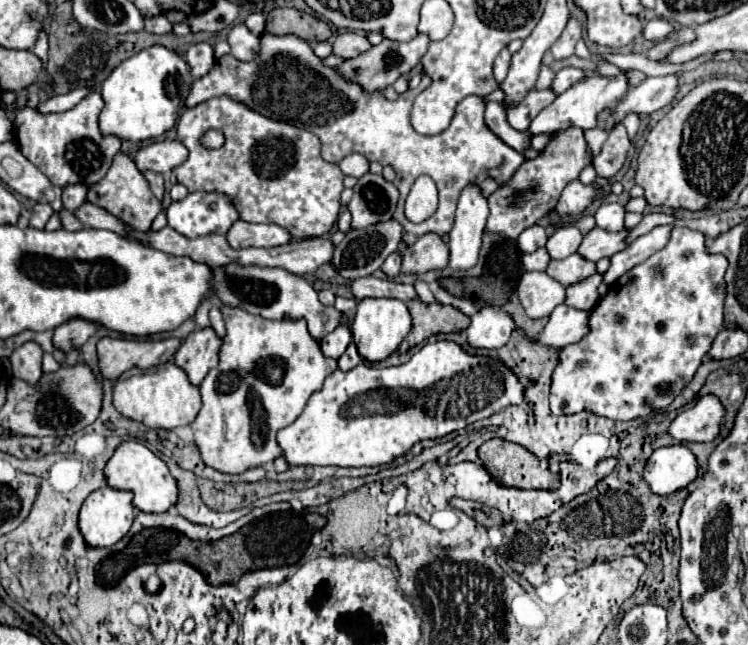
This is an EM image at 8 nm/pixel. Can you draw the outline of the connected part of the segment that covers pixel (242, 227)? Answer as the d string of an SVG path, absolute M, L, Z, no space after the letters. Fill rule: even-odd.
M237 220L229 232L227 232L227 242L233 248L275 248L283 246L291 240L293 236L287 232L287 228L277 226L277 224L253 224L245 220Z

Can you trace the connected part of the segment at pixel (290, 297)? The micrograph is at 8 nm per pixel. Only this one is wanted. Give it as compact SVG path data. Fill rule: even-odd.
M227 264L213 268L213 294L217 294L225 304L243 308L251 314L269 318L269 320L305 320L311 336L321 340L339 326L339 316L335 308L323 306L317 300L317 292L301 276L295 276L283 268L259 268L259 266L235 266Z

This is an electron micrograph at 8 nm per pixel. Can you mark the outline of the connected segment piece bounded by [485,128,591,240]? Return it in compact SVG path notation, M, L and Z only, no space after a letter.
M569 128L565 132L555 134L555 138L545 146L545 150L535 160L527 160L525 164L521 164L511 182L501 186L487 198L489 218L485 230L515 240L525 228L533 226L539 218L543 218L555 208L563 188L571 180L575 180L581 174L581 170L589 164L591 156L587 152L581 128Z

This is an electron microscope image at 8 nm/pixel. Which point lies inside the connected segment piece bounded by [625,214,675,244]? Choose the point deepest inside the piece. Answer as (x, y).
(649, 222)

